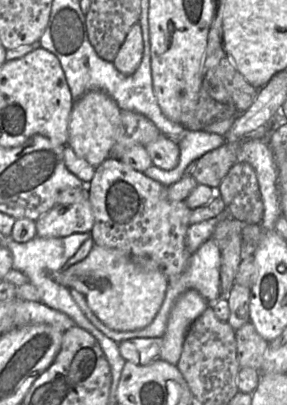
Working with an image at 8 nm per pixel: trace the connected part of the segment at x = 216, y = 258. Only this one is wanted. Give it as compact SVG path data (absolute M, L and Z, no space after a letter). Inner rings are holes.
M212 239L204 242L193 254L190 255L188 264L185 270L168 279L168 286L165 293L164 301L156 314L153 321L146 327L134 331L116 331L104 325L90 310L84 296L73 288L69 288L70 293L86 316L86 318L105 336L116 343L124 340L135 338L155 338L162 337L166 331L167 321L170 311L178 299L178 297L189 289L197 290L209 303L214 303L220 297L220 267L221 267L221 250L217 247Z

